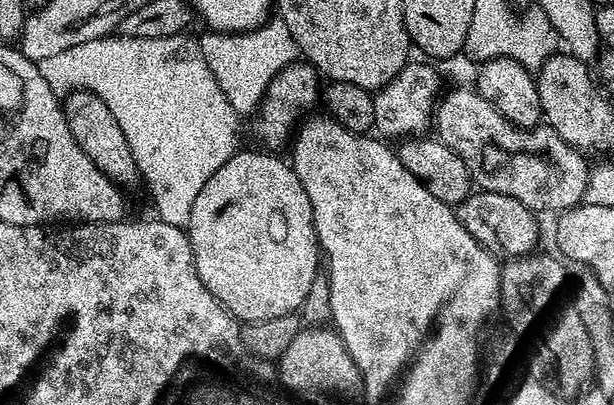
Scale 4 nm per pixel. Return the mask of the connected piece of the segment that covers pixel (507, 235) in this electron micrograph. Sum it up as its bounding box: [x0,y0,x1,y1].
[456,190,539,258]

